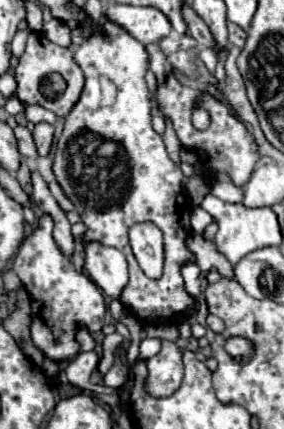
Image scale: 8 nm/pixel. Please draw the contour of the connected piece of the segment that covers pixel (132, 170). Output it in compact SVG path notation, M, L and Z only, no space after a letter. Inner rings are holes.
M106 21L102 23L102 33L86 39L74 51L74 59L84 71L86 83L78 103L66 115L52 171L86 225L82 241L98 241L102 245L116 247L126 255L130 265L130 283L122 291L122 305L130 307L134 315L148 323L174 321L184 309L194 307L194 299L184 291L180 273L184 263L196 261L194 253L186 247L186 239L192 233L192 205L186 195L186 179L182 171L168 157L162 137L152 129L152 99L144 81L148 53L140 41L130 37L130 33ZM100 77L110 79L116 85L116 99L110 107L100 107ZM142 221L156 223L164 233L166 261L164 275L158 281L148 279L142 273L130 251L128 229Z

